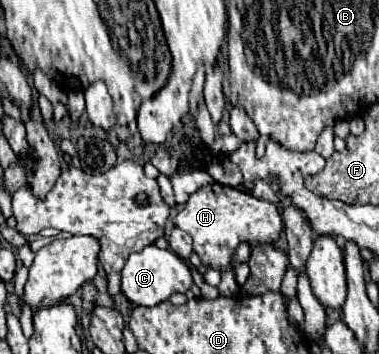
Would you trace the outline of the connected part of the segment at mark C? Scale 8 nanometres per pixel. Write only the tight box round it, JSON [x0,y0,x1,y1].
[121,244,193,306]

